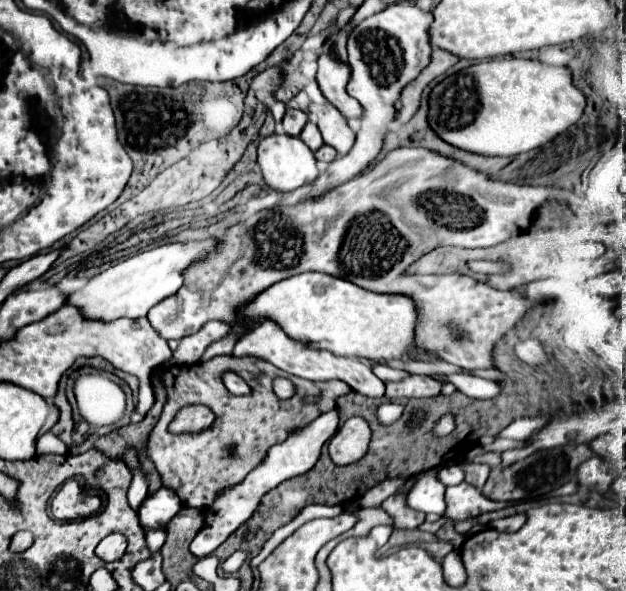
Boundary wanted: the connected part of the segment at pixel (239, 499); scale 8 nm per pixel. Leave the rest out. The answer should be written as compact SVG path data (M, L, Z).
M331 410L331 412L321 414L317 420L313 420L313 422L311 422L309 426L305 426L303 430L297 430L297 432L295 432L293 436L289 436L285 442L275 444L275 446L267 452L267 458L265 458L255 470L251 470L241 484L225 490L225 492L213 502L213 506L211 506L211 512L213 512L213 514L205 514L205 524L203 524L203 528L197 532L195 540L191 542L191 552L195 552L197 558L209 556L219 544L223 544L241 524L245 524L245 522L253 516L253 512L257 510L261 498L263 498L269 490L277 488L281 482L285 482L285 480L289 480L289 478L295 478L295 476L299 476L299 474L309 472L309 470L315 466L315 462L319 460L323 444L325 444L329 438L333 438L333 434L337 432L337 428L339 428L339 412L337 412L337 410Z

